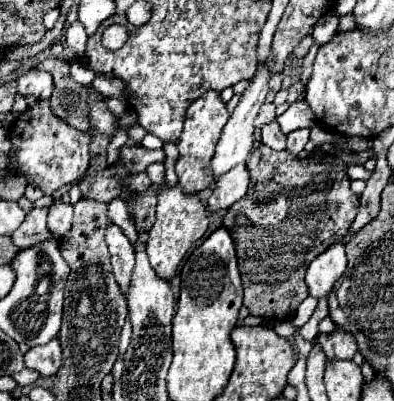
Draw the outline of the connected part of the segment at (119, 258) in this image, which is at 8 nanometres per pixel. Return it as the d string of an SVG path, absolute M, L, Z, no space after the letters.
M109 224L105 230L105 242L109 246L111 252L111 264L113 264L113 274L123 290L123 294L129 288L129 280L131 280L131 270L135 264L135 256L133 256L133 248L129 244L129 238L123 234L123 230L117 224Z

